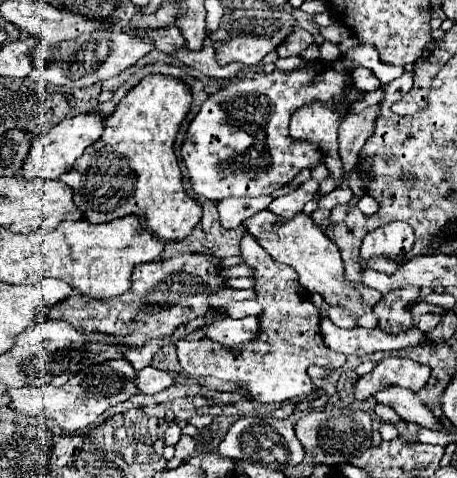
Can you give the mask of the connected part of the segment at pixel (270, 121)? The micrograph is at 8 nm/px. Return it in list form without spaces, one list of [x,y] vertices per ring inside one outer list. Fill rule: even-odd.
[[[361,44],[341,60],[329,66],[323,64],[323,70],[329,68],[329,72],[299,70],[287,76],[281,70],[271,74],[247,72],[243,78],[235,78],[217,94],[209,96],[199,114],[191,120],[185,144],[181,148],[195,194],[215,202],[229,196],[273,194],[277,188],[289,184],[301,168],[313,168],[317,162],[321,162],[319,146],[311,142],[285,144],[285,138],[289,138],[289,118],[297,108],[311,100],[327,102],[329,98],[337,96],[345,86],[345,70],[351,74],[357,66],[369,68],[382,85],[405,72],[403,66],[389,66],[381,62],[371,44]],[[239,108],[247,110],[243,112],[243,118],[239,118]]]

